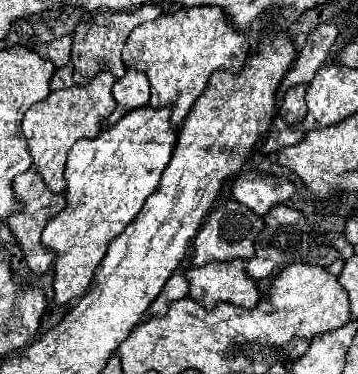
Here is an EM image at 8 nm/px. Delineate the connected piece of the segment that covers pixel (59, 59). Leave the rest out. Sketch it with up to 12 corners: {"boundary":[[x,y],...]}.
{"boundary":[[72,35],[36,47],[56,67],[70,63]]}

